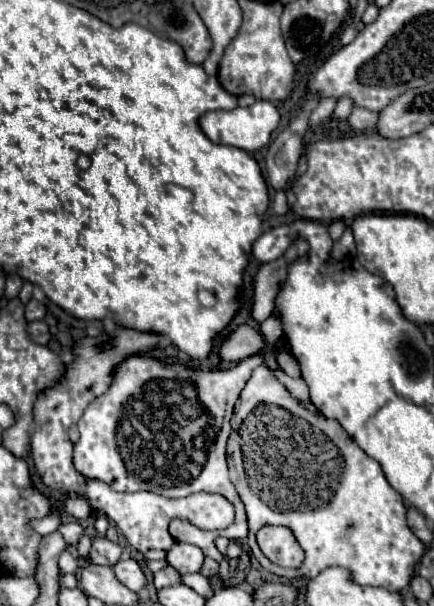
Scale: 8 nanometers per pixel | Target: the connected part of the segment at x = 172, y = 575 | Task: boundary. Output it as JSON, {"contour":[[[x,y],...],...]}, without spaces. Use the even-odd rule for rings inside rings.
{"contour":[[[165,566],[163,570],[159,570],[159,572],[153,574],[153,584],[155,584],[157,590],[159,590],[159,588],[165,588],[165,586],[175,586],[175,584],[179,584],[179,582],[181,582],[181,576],[179,576],[179,572],[177,572],[175,568],[171,568],[171,566]]]}

